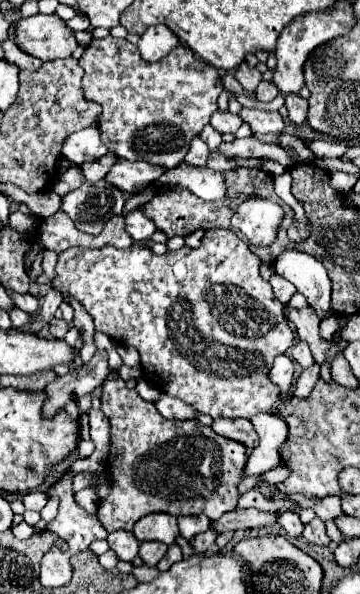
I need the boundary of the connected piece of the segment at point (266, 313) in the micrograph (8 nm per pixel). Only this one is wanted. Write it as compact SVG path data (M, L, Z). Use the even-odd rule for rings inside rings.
M211 228L211 230L205 230L205 236L203 236L203 242L199 248L183 246L179 250L165 252L163 256L157 256L147 246L139 246L139 244L133 244L127 250L119 250L113 246L105 246L105 248L79 248L79 246L75 246L75 248L69 248L69 250L59 254L59 260L55 266L55 278L51 280L51 286L75 296L83 304L83 308L89 312L89 316L93 318L93 324L97 330L105 332L117 344L121 342L125 346L133 346L141 356L143 376L147 380L155 382L161 392L183 400L185 404L193 406L197 412L207 414L211 418L215 418L215 416L251 418L259 412L271 412L279 404L281 392L279 392L277 384L271 384L269 370L271 370L275 356L287 352L293 346L293 332L289 328L289 322L283 316L283 304L275 298L271 284L259 276L259 266L261 266L259 256L255 256L249 250L249 244L237 232L223 230L223 228Z

